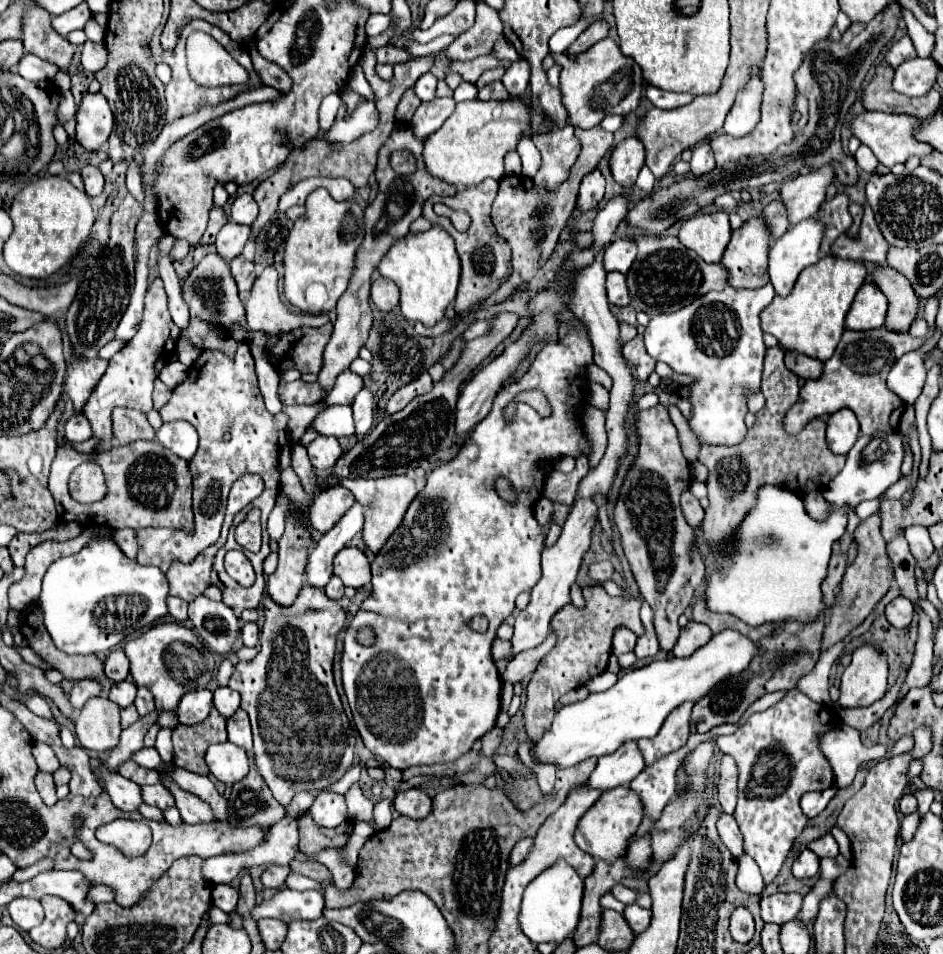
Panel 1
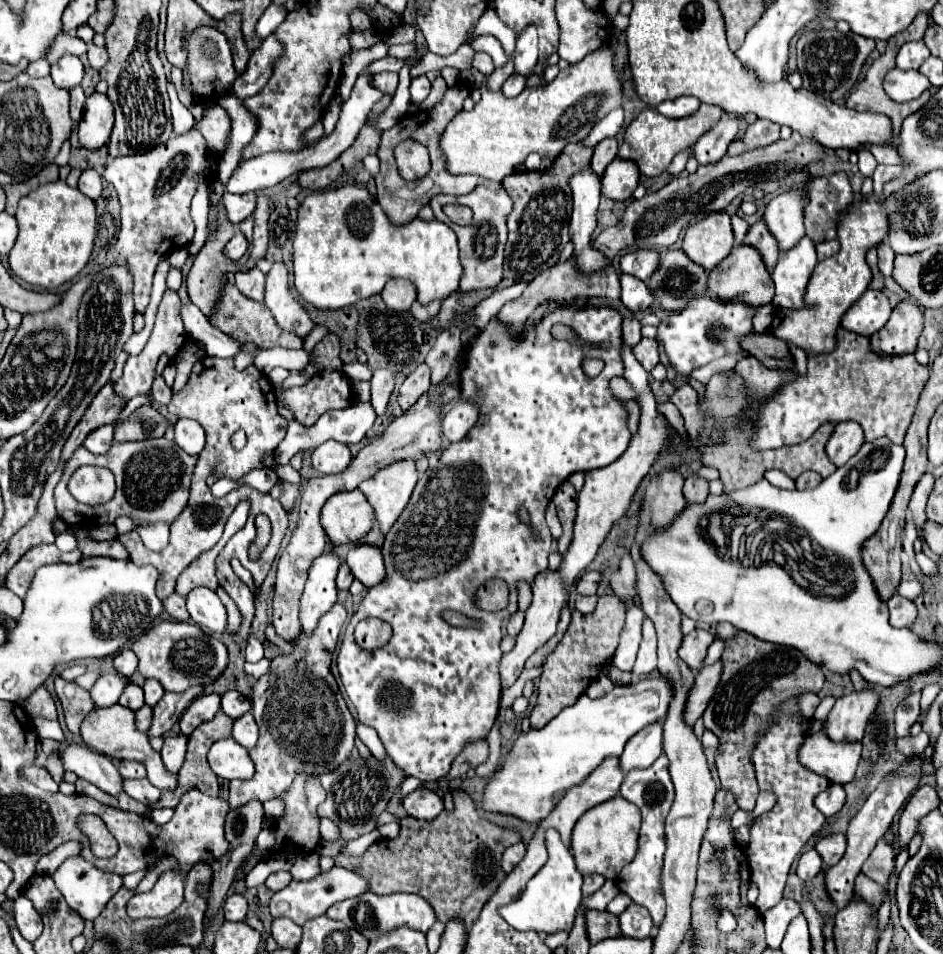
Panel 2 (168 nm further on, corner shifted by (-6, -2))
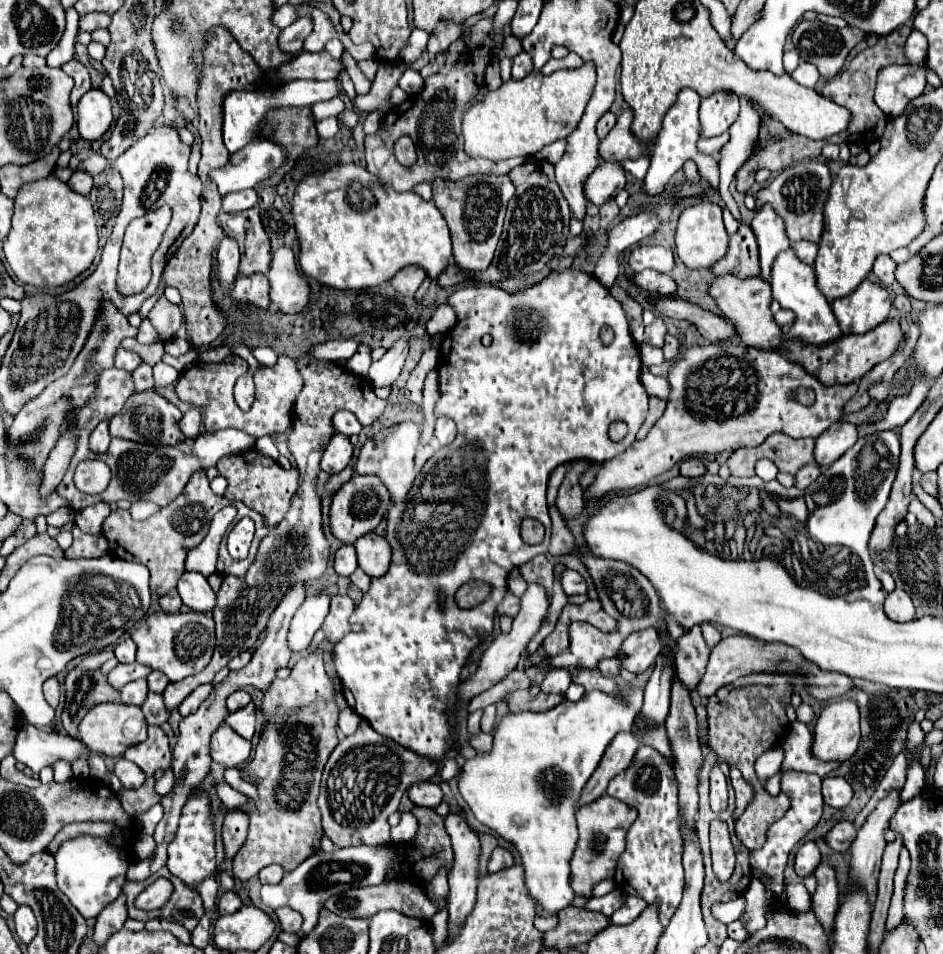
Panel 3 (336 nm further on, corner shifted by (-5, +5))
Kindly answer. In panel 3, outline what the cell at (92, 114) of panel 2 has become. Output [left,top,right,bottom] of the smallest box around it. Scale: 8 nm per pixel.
[76,89,112,139]

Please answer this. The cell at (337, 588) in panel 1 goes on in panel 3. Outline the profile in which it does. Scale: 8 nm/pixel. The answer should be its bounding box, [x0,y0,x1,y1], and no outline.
[334,545,358,577]

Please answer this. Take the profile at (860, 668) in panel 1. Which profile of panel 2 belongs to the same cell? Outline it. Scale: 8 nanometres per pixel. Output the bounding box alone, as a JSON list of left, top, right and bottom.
[823,688,879,742]

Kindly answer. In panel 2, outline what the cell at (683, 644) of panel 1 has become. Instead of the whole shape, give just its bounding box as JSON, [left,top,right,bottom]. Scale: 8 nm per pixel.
[679,630,713,670]

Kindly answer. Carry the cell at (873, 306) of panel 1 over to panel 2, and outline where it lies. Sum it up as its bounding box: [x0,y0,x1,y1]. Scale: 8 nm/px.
[841,290,891,338]

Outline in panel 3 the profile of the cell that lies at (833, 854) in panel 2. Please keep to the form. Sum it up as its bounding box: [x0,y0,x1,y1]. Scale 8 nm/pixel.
[826,821,856,851]

